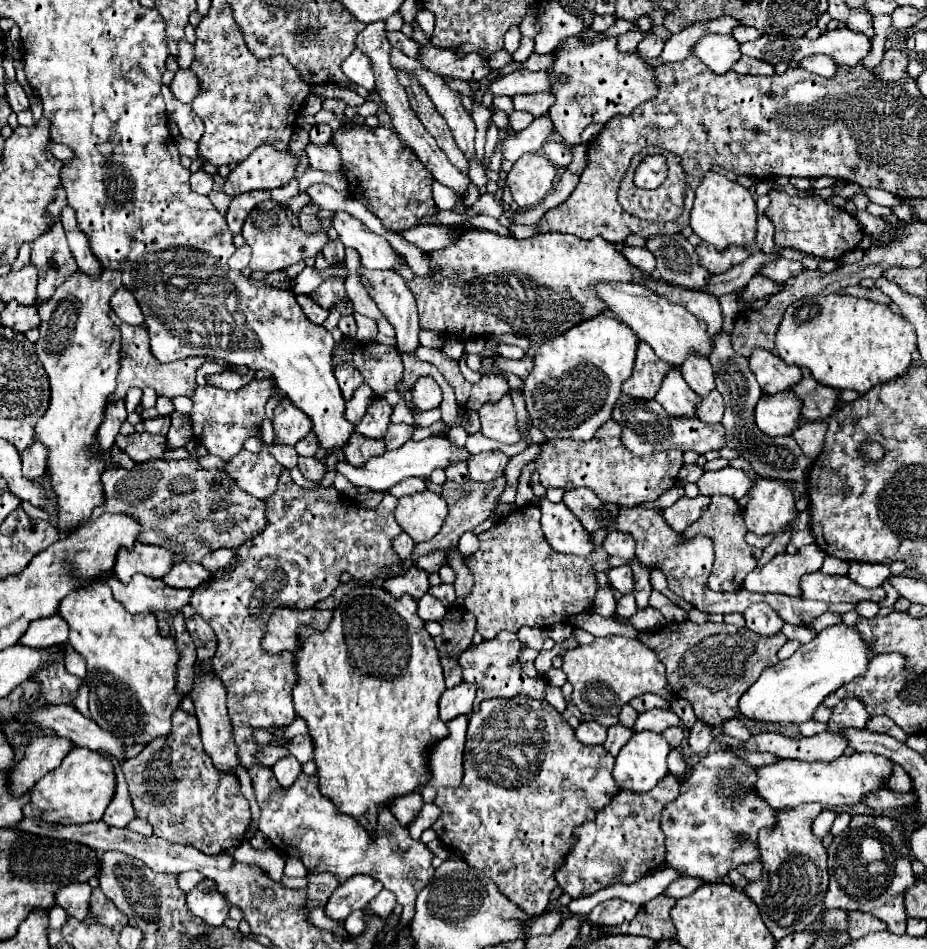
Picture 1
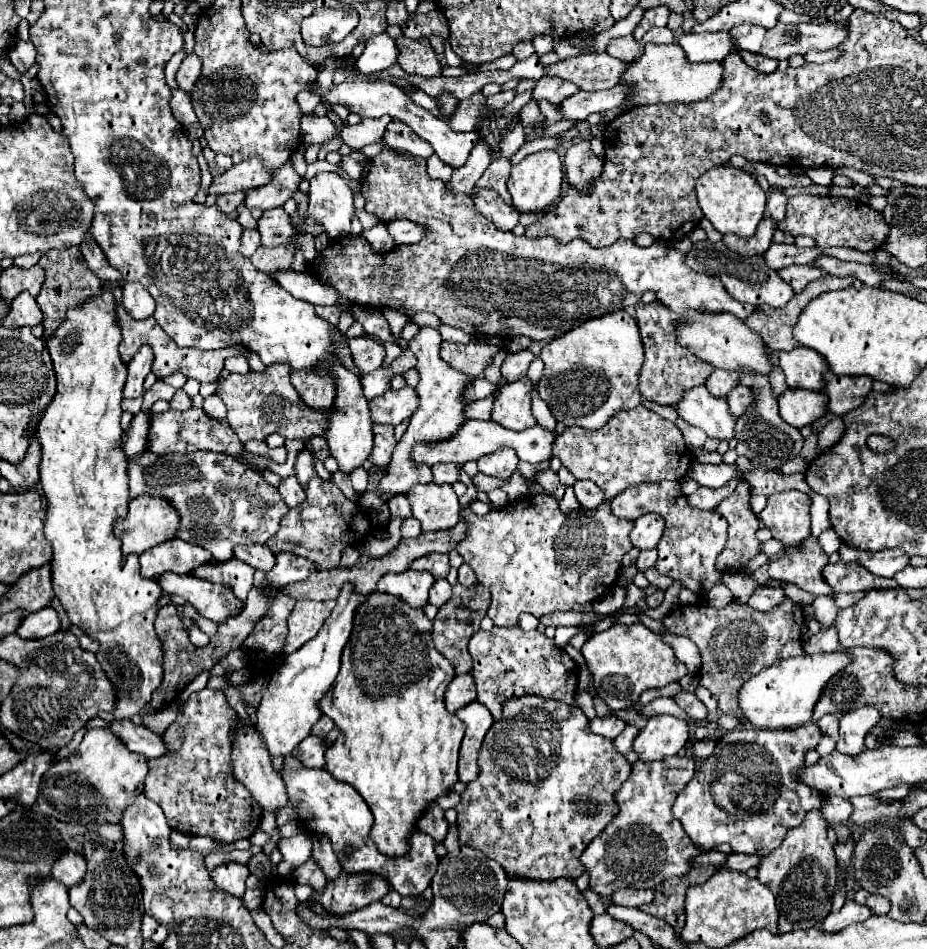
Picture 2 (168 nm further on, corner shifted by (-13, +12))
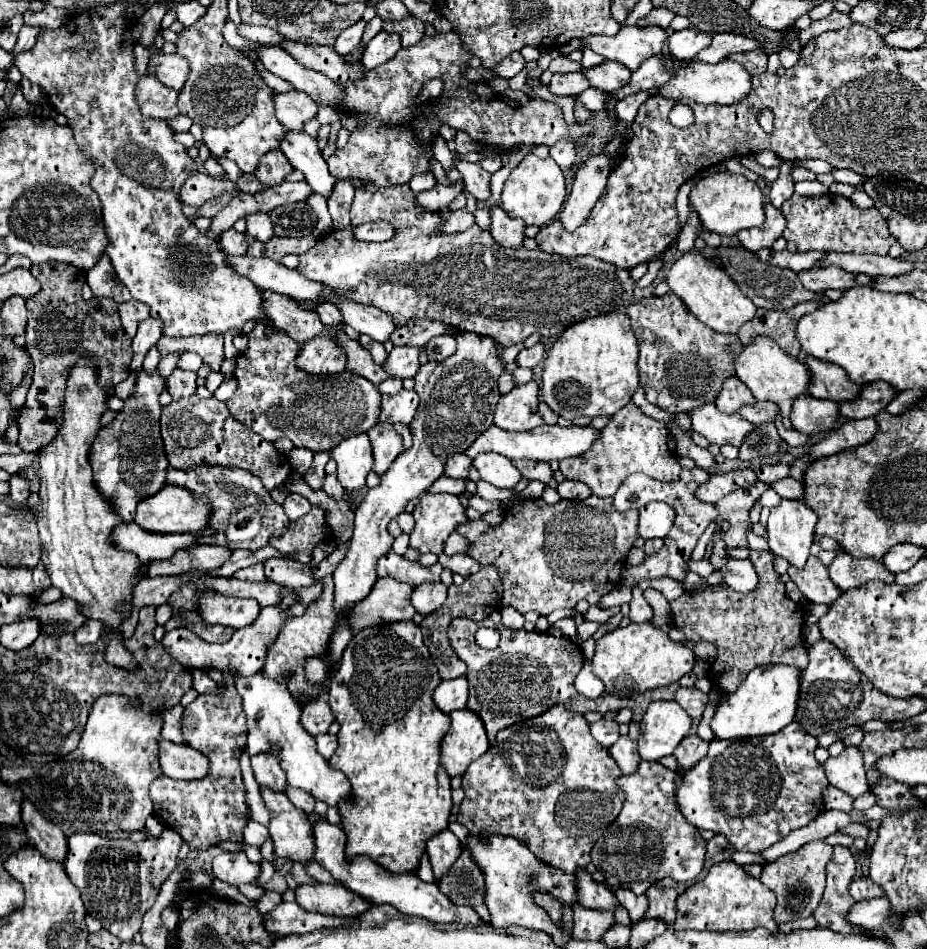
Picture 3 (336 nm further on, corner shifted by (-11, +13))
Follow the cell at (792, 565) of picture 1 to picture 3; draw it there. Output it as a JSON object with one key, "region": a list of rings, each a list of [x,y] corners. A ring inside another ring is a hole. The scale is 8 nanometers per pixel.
{"region":[[[815,555],[807,559],[807,565],[803,571],[789,567],[789,577],[799,587],[803,597],[811,603],[831,605],[841,595],[839,587],[831,581],[827,573],[827,567]]]}

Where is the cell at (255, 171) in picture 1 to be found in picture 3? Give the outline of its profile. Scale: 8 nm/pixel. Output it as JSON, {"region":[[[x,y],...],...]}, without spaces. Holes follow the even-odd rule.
{"region":[[[195,173],[183,183],[179,191],[179,201],[185,205],[201,207],[207,199],[217,197],[219,193],[225,193],[225,191],[233,191],[233,189],[235,185],[229,179],[223,179],[223,177],[217,179],[207,173]]]}

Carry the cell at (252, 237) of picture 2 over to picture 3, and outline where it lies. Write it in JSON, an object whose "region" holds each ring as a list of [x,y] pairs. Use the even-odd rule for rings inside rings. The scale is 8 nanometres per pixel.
{"region":[[[235,229],[225,231],[225,233],[219,237],[219,247],[221,247],[223,251],[227,251],[229,255],[245,255],[245,253],[247,253],[245,235],[243,235],[243,233],[237,233]]]}

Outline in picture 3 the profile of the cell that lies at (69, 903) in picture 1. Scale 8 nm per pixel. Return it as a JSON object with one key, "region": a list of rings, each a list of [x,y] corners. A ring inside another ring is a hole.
{"region":[[[23,799],[21,803],[21,825],[29,841],[41,851],[45,859],[65,863],[67,857],[65,833],[55,823],[45,819],[29,799]]]}

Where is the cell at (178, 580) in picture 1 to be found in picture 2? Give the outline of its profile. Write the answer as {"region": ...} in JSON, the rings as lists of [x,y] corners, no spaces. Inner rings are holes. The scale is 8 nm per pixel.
{"region":[[[229,558],[225,562],[205,562],[199,568],[195,568],[191,574],[209,582],[221,582],[221,584],[235,584],[237,592],[233,592],[239,600],[247,600],[247,594],[253,586],[253,572],[255,568],[249,568],[237,558]]]}

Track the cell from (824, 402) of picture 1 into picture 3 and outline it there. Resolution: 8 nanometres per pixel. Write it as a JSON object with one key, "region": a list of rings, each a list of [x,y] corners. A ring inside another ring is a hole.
{"region":[[[869,383],[867,387],[863,387],[863,395],[859,395],[855,403],[843,403],[839,405],[839,411],[847,419],[875,417],[893,401],[895,393],[895,387],[891,387],[889,383]]]}

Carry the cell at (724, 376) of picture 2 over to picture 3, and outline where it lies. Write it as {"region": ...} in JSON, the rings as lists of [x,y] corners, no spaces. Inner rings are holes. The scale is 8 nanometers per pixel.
{"region":[[[727,379],[727,383],[723,385],[723,391],[719,395],[719,399],[715,401],[717,409],[723,411],[725,415],[733,415],[743,405],[753,405],[753,403],[755,403],[755,397],[747,389],[747,385],[741,383],[739,379]]]}

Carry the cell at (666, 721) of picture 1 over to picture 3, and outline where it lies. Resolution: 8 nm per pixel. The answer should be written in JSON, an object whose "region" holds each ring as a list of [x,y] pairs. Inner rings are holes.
{"region":[[[691,687],[691,689],[679,689],[675,693],[675,701],[679,705],[685,707],[685,711],[695,719],[695,717],[701,717],[703,715],[703,709],[707,705],[707,693],[699,691],[697,687]]]}

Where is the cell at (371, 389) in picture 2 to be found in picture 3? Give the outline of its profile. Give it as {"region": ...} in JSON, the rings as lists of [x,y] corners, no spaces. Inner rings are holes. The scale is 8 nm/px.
{"region":[[[415,345],[395,347],[389,353],[385,367],[393,377],[399,377],[399,379],[415,377],[417,369],[419,369],[419,347],[415,347]]]}

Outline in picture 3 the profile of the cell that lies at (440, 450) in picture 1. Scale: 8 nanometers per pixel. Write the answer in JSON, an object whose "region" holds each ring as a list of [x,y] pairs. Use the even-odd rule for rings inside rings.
{"region":[[[491,425],[467,449],[467,455],[475,457],[479,453],[493,451],[493,453],[499,453],[499,455],[503,455],[507,459],[531,459],[531,461],[553,461],[553,459],[557,459],[557,461],[561,461],[561,459],[585,453],[599,437],[601,437],[601,431],[591,427],[591,425],[571,425],[571,427],[541,425],[541,427],[535,427],[531,431],[525,431],[525,433],[509,433],[509,431],[503,431],[503,429],[495,427],[495,425]]]}

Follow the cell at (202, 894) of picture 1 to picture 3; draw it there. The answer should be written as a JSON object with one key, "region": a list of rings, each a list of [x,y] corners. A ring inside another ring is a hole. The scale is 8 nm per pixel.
{"region":[[[243,851],[239,853],[219,853],[213,859],[213,875],[229,885],[255,883],[261,873],[257,863],[251,863]]]}

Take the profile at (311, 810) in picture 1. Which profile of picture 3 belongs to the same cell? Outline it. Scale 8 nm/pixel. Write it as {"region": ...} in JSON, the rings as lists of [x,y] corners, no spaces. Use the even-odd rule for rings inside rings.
{"region":[[[257,671],[255,675],[243,677],[235,675],[235,689],[243,699],[243,711],[247,715],[247,743],[245,750],[250,756],[257,753],[269,753],[275,751],[279,765],[285,769],[289,785],[309,791],[315,799],[325,801],[329,807],[337,807],[339,799],[351,797],[351,785],[347,777],[335,769],[329,767],[329,763],[317,755],[315,751],[315,739],[301,727],[301,705],[291,697],[287,683],[291,675],[285,675],[285,679],[269,679],[263,675],[263,671]]]}

